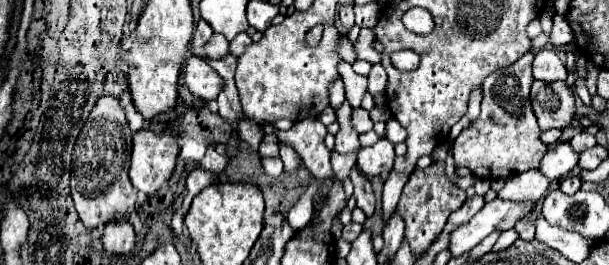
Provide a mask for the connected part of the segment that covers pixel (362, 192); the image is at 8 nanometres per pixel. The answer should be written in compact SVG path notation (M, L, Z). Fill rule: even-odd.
M358 166L352 168L352 172L350 172L350 180L352 180L352 184L354 184L354 196L356 196L358 208L364 210L366 218L370 218L370 216L374 214L374 210L376 210L376 198L374 198L370 180L368 180L364 174L360 174Z

